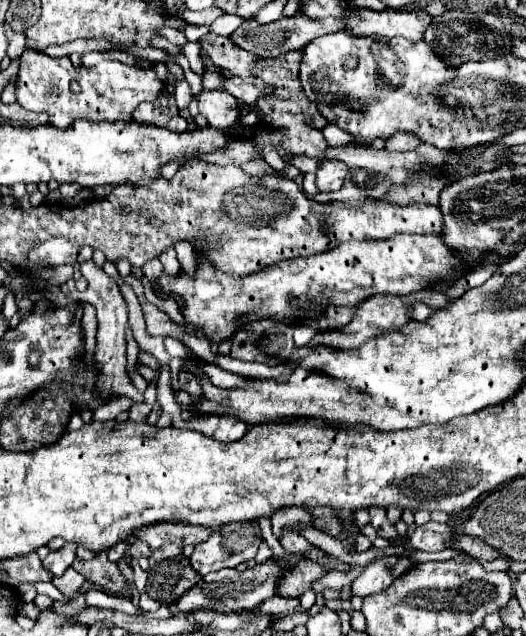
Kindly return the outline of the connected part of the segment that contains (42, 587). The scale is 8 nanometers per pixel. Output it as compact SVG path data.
M37 582L34 584L36 590L40 594L46 594L54 601L68 602L68 598L64 597L63 594L50 582Z

